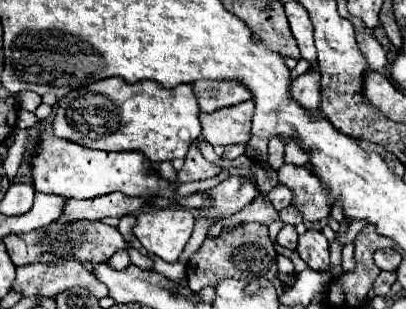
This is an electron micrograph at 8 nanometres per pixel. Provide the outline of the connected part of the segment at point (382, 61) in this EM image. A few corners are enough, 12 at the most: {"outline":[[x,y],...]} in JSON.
{"outline":[[372,31],[356,33],[360,51],[370,71],[382,71],[384,49],[372,37]]}

